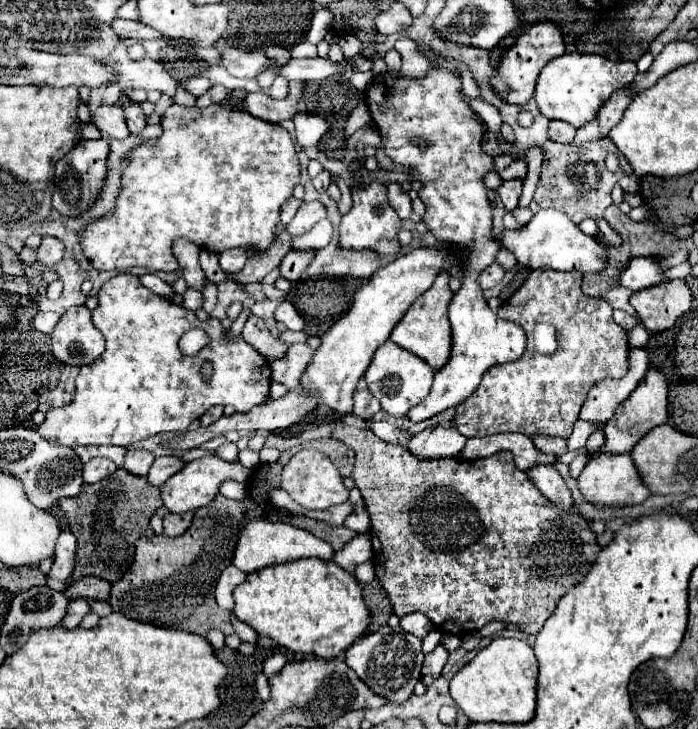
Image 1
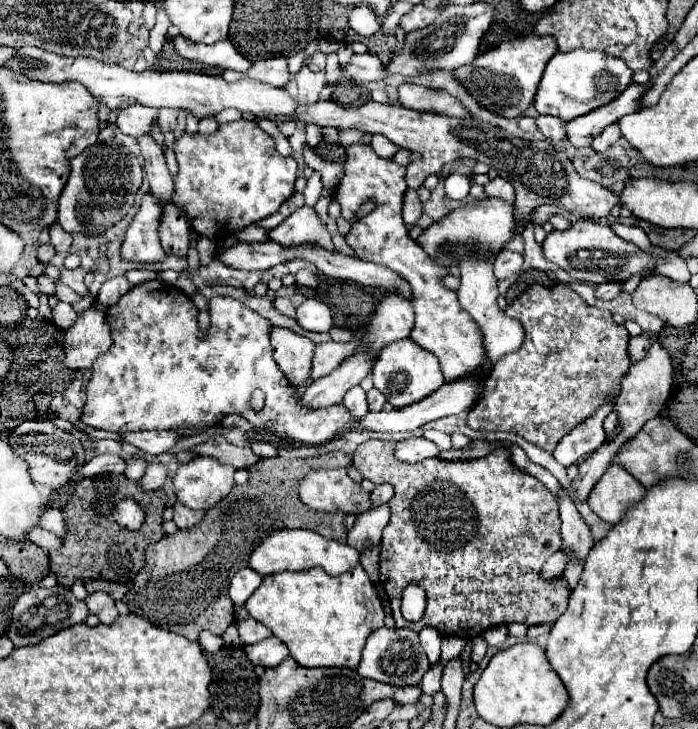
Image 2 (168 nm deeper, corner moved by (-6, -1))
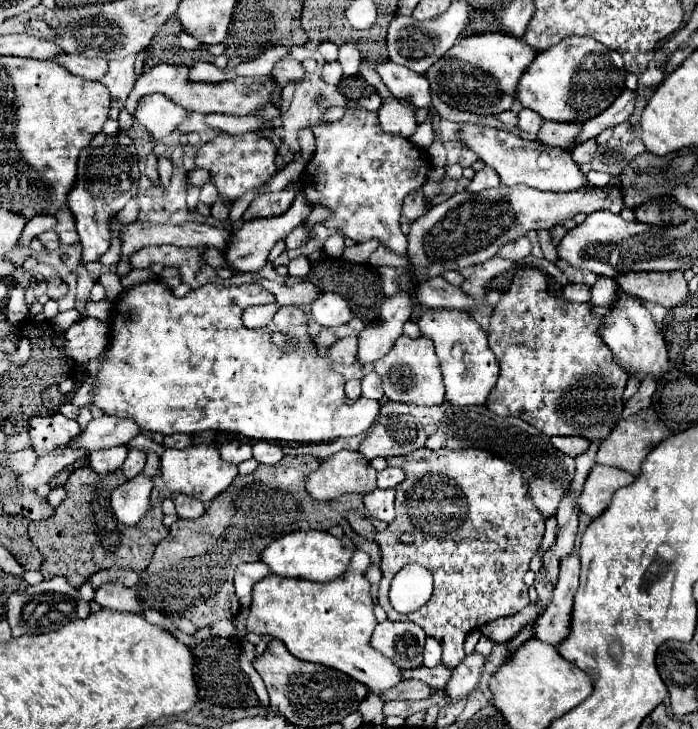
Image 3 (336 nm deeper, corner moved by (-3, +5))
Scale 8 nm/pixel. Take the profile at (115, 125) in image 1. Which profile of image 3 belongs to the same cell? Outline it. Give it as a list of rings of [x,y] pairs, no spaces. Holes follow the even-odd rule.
[[[150,93],[146,99],[142,99],[136,107],[134,121],[142,123],[152,131],[156,139],[162,139],[176,131],[180,123],[188,119],[188,113],[182,105],[174,103],[168,95],[164,93]]]

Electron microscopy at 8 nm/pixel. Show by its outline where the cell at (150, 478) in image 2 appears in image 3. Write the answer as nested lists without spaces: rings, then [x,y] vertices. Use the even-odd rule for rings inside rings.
[[[142,473],[116,487],[110,497],[110,505],[116,513],[116,519],[124,525],[140,523],[140,517],[144,517],[144,511],[148,511],[150,493],[152,479],[144,477]]]

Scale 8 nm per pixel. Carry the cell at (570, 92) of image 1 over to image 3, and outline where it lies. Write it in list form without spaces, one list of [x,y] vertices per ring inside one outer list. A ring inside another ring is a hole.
[[[568,37],[536,55],[518,81],[516,99],[522,107],[536,111],[546,121],[586,121],[616,101],[624,91],[624,77],[624,63],[616,51],[596,43],[592,37]]]

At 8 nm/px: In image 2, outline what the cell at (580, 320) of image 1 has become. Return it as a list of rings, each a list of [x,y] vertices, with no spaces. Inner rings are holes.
[[[555,283],[553,287],[531,285],[521,297],[517,297],[505,313],[515,317],[525,327],[525,343],[513,355],[503,357],[483,385],[483,395],[477,399],[475,407],[467,415],[467,425],[471,429],[483,431],[513,431],[527,439],[529,443],[541,447],[543,451],[553,451],[561,437],[565,437],[577,423],[587,419],[609,395],[617,395],[621,379],[629,371],[627,343],[629,333],[625,325],[617,325],[613,315],[605,309],[587,305],[571,287],[565,283]]]

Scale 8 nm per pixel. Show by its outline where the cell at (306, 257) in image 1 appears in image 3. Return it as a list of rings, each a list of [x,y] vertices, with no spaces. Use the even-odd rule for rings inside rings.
[[[298,255],[298,257],[294,257],[294,259],[288,263],[288,271],[290,271],[292,277],[304,279],[304,277],[308,277],[308,273],[310,273],[310,263],[308,263],[308,259],[306,259],[304,255]]]

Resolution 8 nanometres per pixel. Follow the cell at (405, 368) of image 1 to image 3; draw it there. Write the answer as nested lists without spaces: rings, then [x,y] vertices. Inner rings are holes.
[[[406,335],[398,337],[386,357],[374,363],[374,371],[382,377],[384,393],[390,401],[414,403],[414,405],[446,405],[446,411],[452,413],[452,403],[444,397],[444,383],[440,373],[440,363],[434,351],[434,343],[428,337],[410,339]]]

